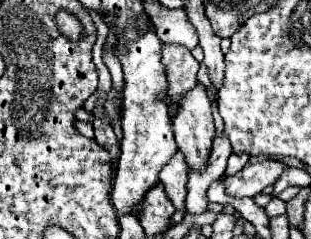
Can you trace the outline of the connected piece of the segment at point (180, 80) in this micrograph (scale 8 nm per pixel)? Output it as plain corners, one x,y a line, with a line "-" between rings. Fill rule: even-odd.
164,45
162,47
162,65
166,67
166,105
178,105
182,95
190,87
198,85
198,61
182,45

